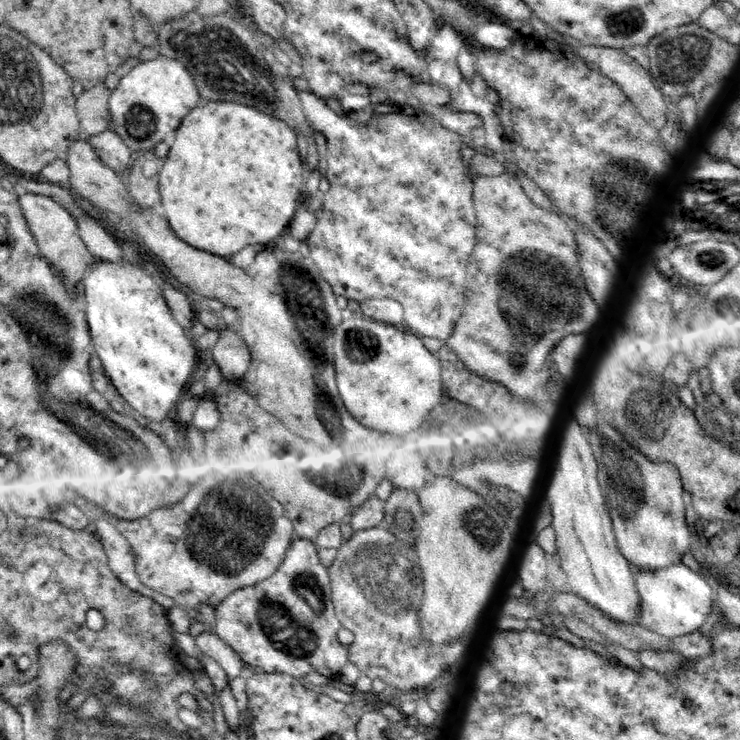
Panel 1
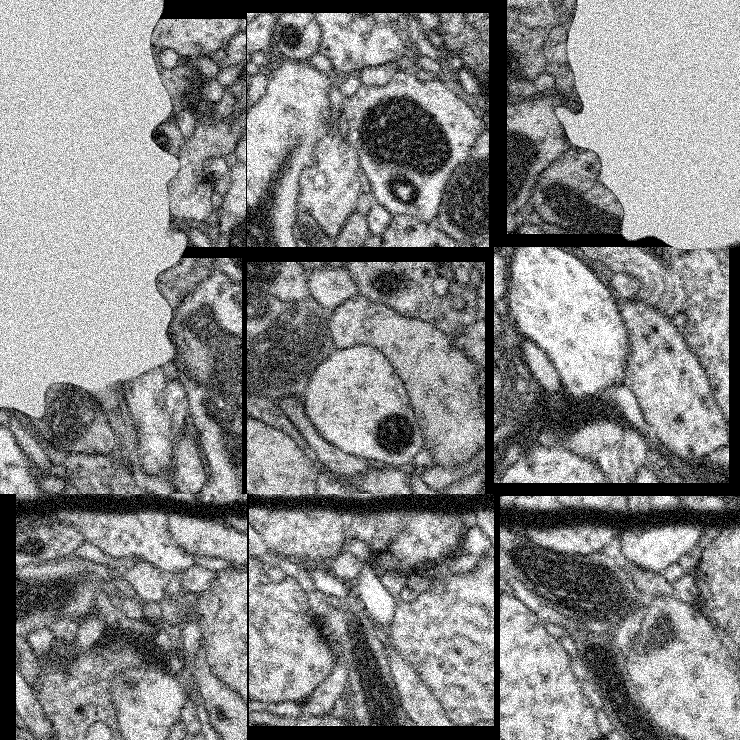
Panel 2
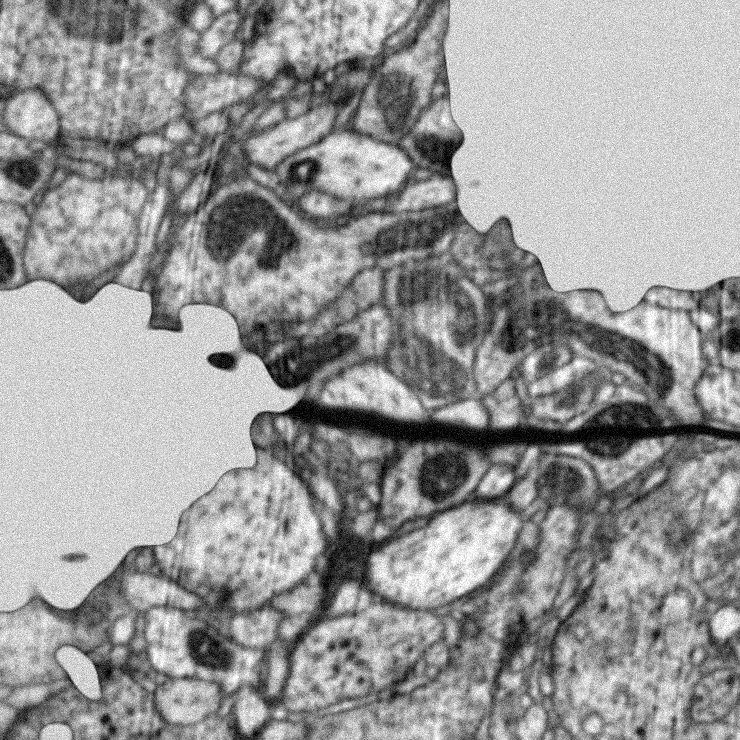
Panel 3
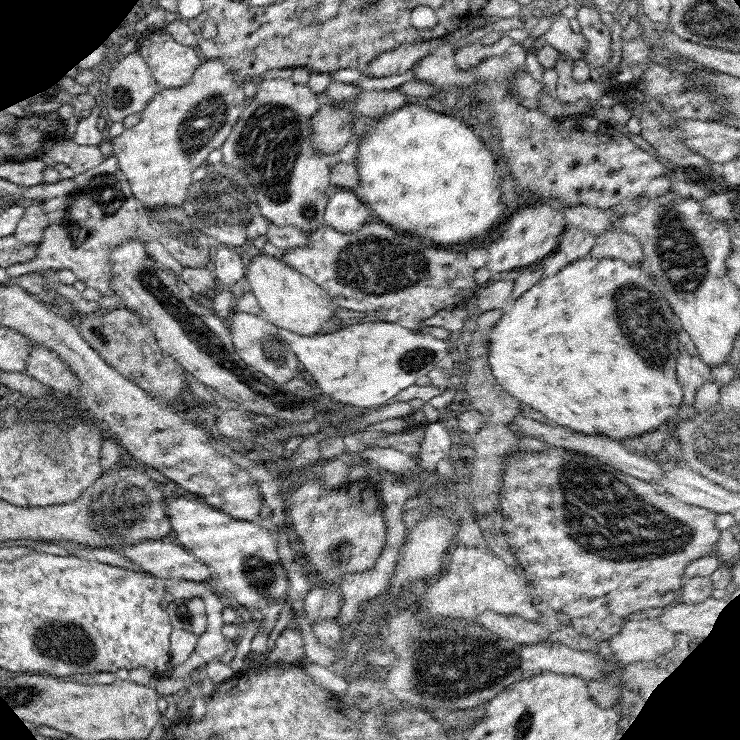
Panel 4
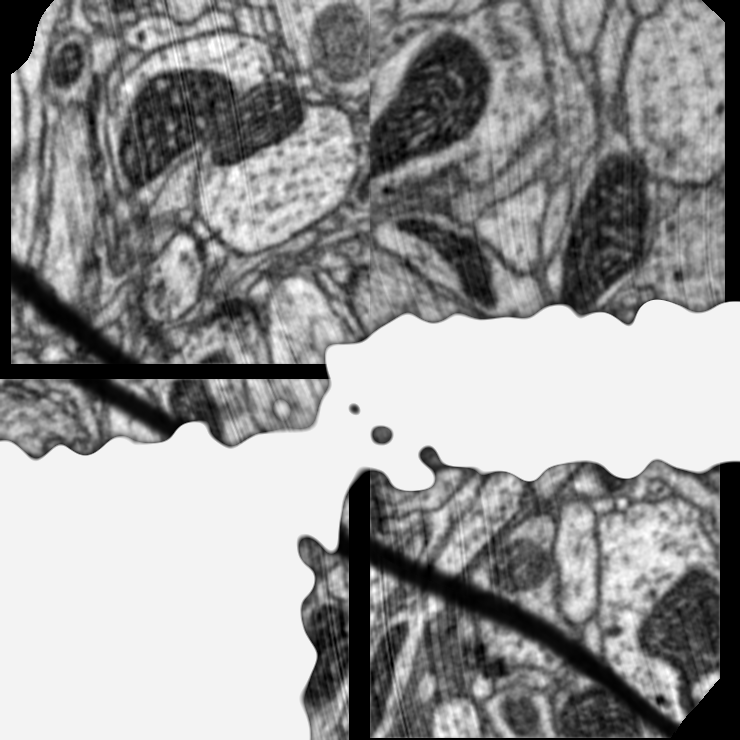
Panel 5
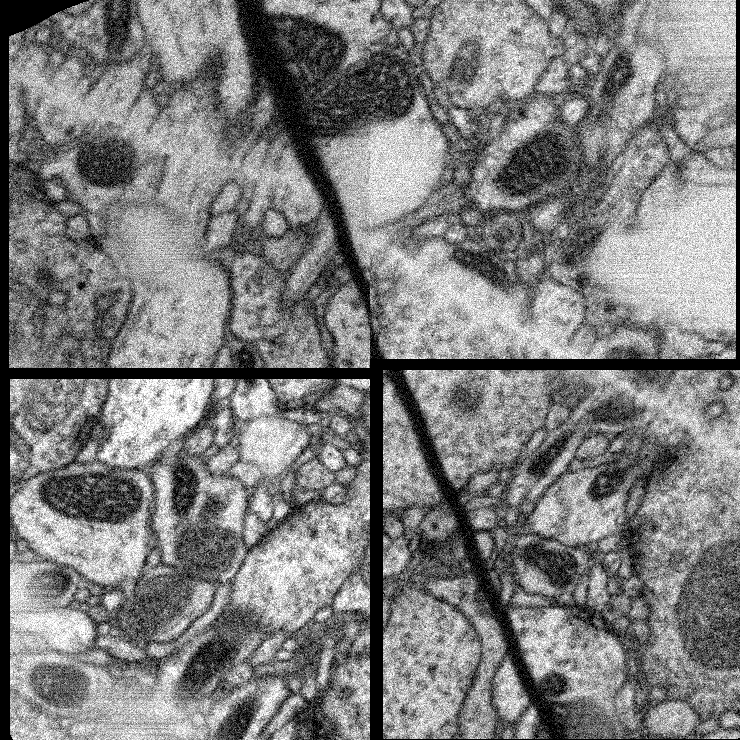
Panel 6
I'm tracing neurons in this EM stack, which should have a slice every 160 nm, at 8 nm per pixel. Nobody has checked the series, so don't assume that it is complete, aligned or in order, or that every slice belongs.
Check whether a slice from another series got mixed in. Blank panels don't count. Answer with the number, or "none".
none

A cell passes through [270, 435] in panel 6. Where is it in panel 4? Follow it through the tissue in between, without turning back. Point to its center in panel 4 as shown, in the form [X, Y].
[288, 300]

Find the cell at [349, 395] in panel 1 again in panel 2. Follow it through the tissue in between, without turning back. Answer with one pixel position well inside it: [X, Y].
[357, 400]

